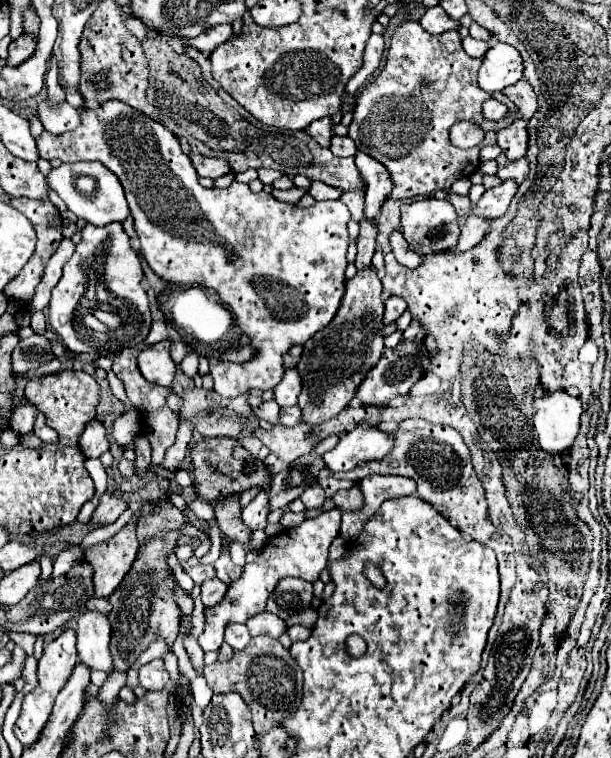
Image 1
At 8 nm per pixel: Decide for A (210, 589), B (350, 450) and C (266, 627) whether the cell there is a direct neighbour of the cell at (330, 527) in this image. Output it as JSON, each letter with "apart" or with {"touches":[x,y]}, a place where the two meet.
{"A":{"touches":[221,600]},"B":"apart","C":{"touches":[253,616]}}

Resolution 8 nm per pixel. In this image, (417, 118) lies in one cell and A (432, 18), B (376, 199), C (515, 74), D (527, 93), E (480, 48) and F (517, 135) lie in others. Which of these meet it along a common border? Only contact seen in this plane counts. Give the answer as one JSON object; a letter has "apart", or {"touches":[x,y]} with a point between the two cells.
{"A":{"touches":[434,33]},"B":{"touches":[383,165]},"C":{"touches":[479,84]},"D":{"touches":[512,103]},"E":{"touches":[466,53]},"F":{"touches":[504,127]}}

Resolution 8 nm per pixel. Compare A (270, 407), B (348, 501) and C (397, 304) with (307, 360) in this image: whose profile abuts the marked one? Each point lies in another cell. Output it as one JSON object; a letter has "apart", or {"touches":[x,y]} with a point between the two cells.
{"A":"apart","B":"apart","C":{"touches":[384,311]}}

